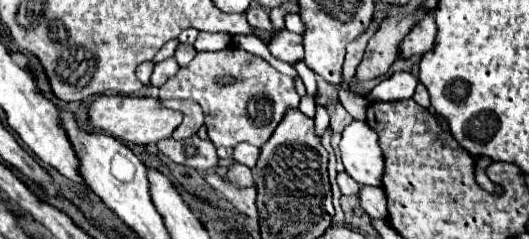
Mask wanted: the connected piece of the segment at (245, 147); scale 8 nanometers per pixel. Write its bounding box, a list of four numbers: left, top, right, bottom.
[233,144,261,168]

